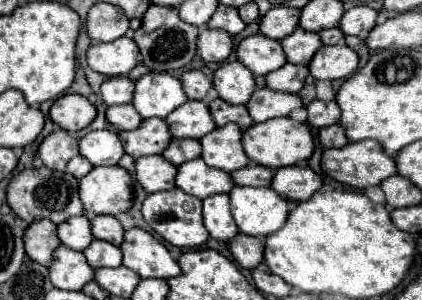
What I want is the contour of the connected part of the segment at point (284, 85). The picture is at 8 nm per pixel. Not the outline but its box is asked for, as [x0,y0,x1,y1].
[265,64,309,94]

